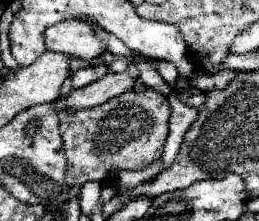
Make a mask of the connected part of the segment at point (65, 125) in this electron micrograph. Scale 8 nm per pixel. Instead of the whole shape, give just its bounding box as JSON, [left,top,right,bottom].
[60,90,170,184]

